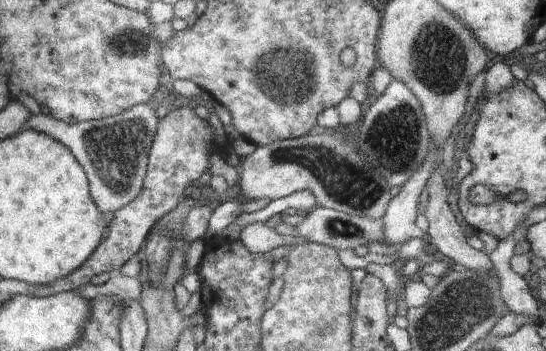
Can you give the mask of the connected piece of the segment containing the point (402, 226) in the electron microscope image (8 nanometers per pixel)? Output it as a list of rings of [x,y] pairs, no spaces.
[[[429,145],[424,164],[401,186],[398,195],[389,200],[382,217],[384,244],[399,247],[426,232],[415,224],[418,215],[417,200],[426,187],[426,181],[436,160],[434,146]]]

